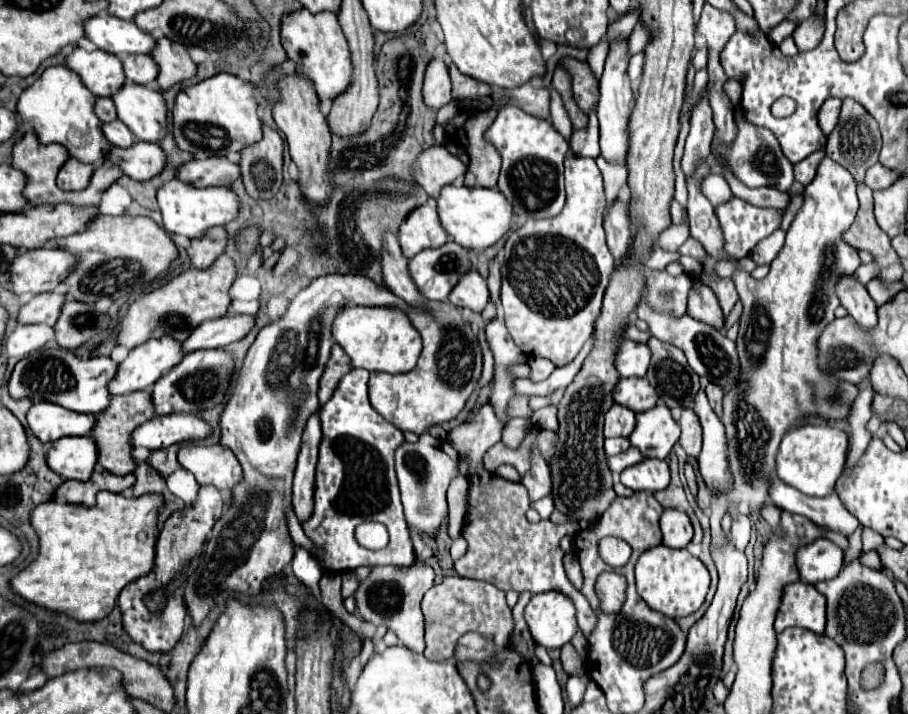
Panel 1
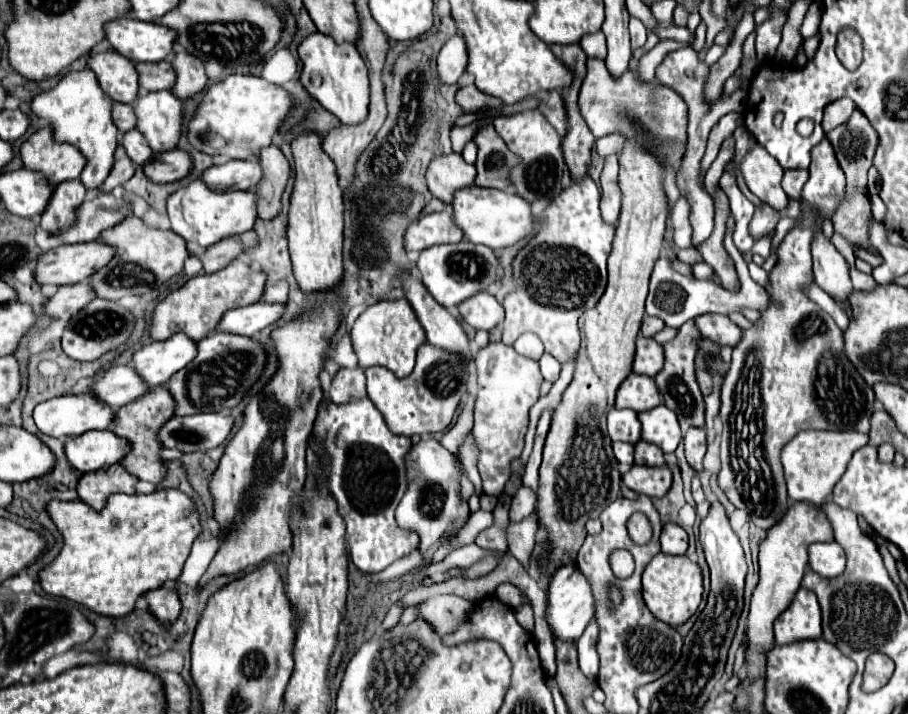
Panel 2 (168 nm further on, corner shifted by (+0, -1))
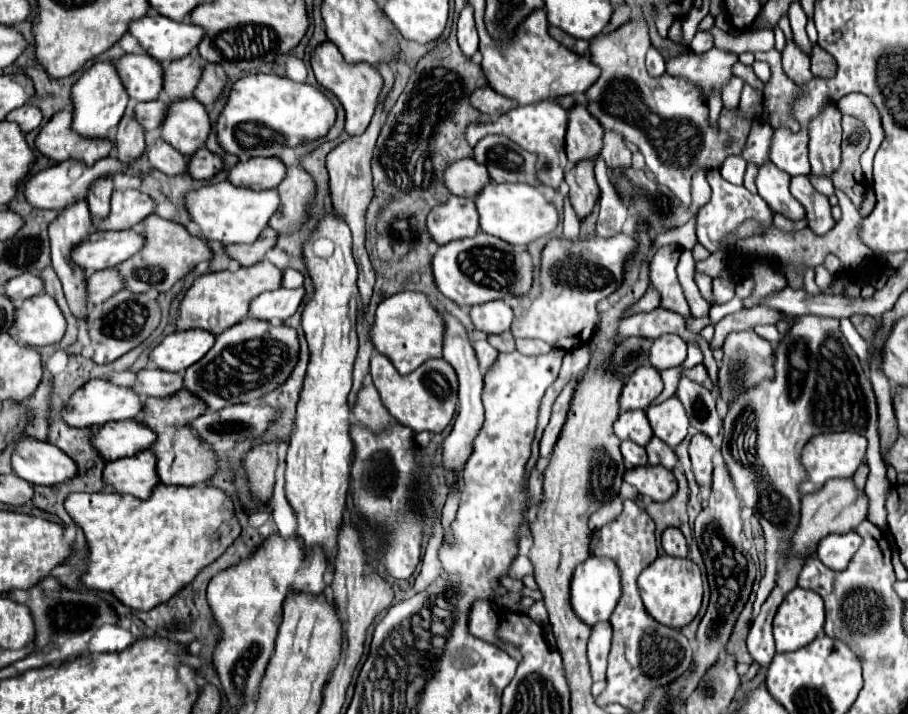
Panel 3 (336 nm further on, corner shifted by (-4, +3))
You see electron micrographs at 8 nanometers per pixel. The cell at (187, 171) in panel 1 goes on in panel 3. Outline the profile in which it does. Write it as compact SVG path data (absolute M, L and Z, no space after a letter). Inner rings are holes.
M248 158L240 160L228 172L228 182L250 190L276 188L286 174L286 166L278 158Z

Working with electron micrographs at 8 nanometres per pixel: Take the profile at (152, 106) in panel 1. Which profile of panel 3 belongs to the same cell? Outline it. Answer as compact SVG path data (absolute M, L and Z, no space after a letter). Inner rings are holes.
M194 98L172 100L160 124L162 140L184 156L192 156L210 134L210 118Z

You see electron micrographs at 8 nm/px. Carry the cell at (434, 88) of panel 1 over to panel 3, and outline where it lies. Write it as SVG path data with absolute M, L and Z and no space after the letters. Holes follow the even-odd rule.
M468 4L464 6L464 10L460 12L460 18L458 18L458 44L460 44L460 50L464 52L464 56L468 56L468 58L472 58L478 50L478 34L476 34L474 16L472 16L472 10L468 8Z

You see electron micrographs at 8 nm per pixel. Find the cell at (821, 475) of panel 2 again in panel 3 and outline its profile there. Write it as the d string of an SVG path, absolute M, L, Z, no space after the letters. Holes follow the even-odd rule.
M830 432L812 436L802 448L800 460L806 470L806 480L800 482L800 494L812 494L830 478L852 478L866 454L866 438L858 432Z

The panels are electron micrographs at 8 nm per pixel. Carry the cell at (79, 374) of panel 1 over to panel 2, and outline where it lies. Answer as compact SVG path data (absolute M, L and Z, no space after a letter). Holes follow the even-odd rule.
M112 366L110 370L102 372L100 380L92 384L92 392L114 410L138 400L148 390L150 388L142 384L142 378L138 376L138 372L134 372L132 366Z

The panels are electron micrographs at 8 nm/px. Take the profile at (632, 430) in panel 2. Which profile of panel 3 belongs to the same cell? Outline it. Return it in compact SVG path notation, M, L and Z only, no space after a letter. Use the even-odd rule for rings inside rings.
M644 410L622 412L614 422L614 432L620 440L632 440L640 446L646 446L648 440L652 438L652 428Z

